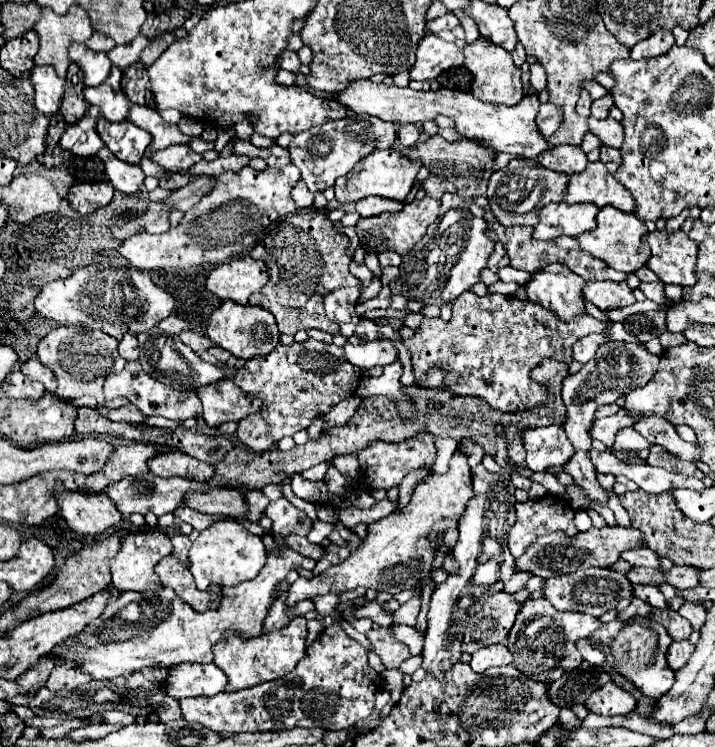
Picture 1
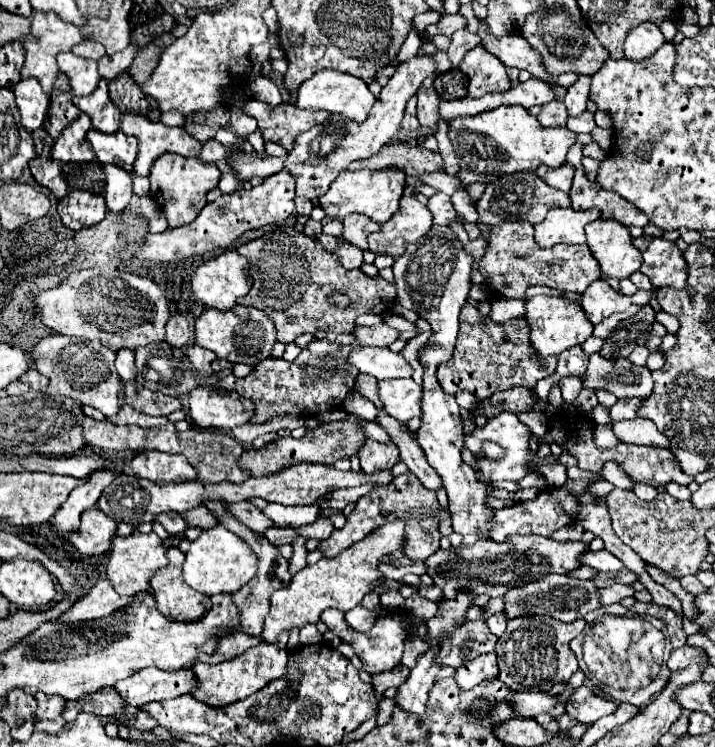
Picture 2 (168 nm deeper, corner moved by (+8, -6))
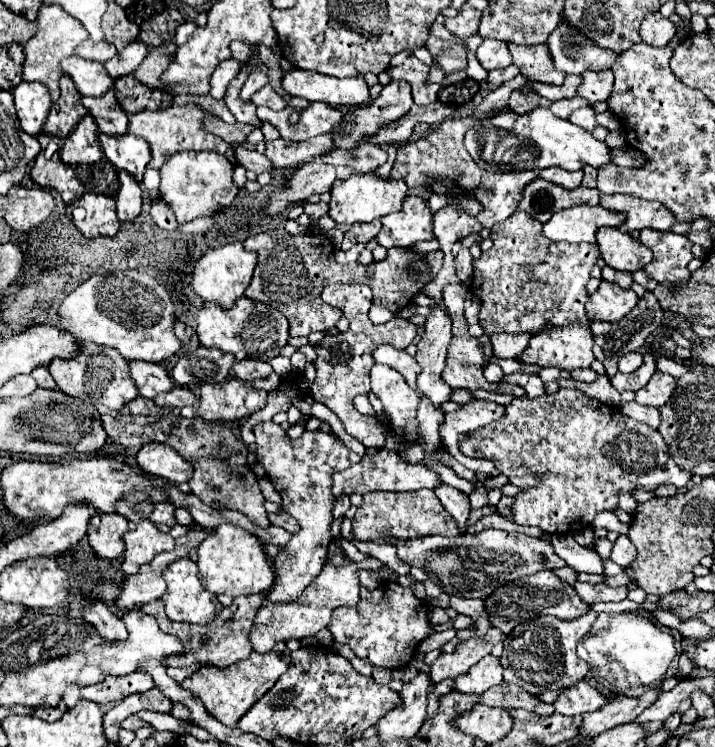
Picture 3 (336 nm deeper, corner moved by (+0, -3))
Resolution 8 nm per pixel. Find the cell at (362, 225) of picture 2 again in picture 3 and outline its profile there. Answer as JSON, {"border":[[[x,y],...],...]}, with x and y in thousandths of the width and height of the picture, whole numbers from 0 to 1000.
{"border":[[[520,295],[515,300],[492,300],[490,305],[484,305],[484,313],[481,313],[481,324],[478,324],[478,335],[487,335],[492,332],[495,327],[506,324],[506,327],[515,327],[517,321],[526,319],[526,313],[531,311],[534,300],[531,295]]]}

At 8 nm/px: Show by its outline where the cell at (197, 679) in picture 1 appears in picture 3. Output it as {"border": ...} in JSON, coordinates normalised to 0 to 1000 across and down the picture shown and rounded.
{"border":[[[185,900],[179,905],[151,905],[148,910],[143,910],[137,916],[115,921],[112,932],[120,937],[129,937],[134,942],[151,945],[151,942],[168,942],[182,929],[207,926],[213,921],[218,921],[218,916],[210,902]]]}

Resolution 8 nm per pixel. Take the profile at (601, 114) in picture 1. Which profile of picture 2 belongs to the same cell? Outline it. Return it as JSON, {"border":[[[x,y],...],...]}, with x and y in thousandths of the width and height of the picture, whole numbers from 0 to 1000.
{"border":[[[817,149],[814,154],[794,159],[794,173],[800,173],[803,178],[825,178],[831,170],[834,170],[834,165],[831,165],[831,154],[825,149]]]}

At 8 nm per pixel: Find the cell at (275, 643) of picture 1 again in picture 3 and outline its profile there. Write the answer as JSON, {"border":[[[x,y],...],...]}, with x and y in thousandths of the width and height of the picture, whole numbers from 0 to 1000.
{"border":[[[397,859],[386,862],[383,870],[372,873],[372,876],[361,876],[352,873],[350,881],[336,884],[319,894],[302,894],[302,892],[283,892],[274,902],[269,902],[266,908],[260,908],[252,918],[266,924],[271,932],[277,932],[288,950],[310,969],[316,972],[327,972],[333,969],[336,959],[341,953],[347,953],[347,948],[352,948],[383,916],[386,910],[403,897],[406,892],[406,870],[400,867]]]}

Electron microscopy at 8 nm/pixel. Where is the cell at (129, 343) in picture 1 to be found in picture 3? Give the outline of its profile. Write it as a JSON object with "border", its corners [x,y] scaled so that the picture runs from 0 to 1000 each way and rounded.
{"border":[[[179,482],[182,503],[193,517],[193,525],[204,533],[213,533],[224,525],[232,525],[241,519],[241,511],[235,506],[235,498],[224,487],[201,485],[201,482]]]}

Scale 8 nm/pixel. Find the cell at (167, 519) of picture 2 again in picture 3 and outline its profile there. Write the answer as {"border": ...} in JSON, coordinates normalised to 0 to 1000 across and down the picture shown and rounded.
{"border":[[[221,672],[213,691],[210,691],[213,699],[227,699],[232,704],[243,704],[246,701],[246,693],[243,693],[243,677],[238,672]]]}

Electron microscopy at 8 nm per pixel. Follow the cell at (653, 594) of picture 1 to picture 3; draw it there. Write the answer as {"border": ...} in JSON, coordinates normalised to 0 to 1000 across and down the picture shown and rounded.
{"border":[[[806,779],[806,793],[811,793],[814,803],[825,803],[825,809],[834,806],[867,806],[878,798],[876,784],[848,784],[848,782],[822,782],[822,779]]]}

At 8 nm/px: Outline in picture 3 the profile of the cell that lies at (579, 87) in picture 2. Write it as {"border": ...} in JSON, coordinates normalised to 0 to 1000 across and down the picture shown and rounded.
{"border":[[[822,94],[814,99],[814,112],[808,118],[808,129],[822,134],[825,139],[850,134],[850,129],[856,123],[856,112],[859,112],[859,102],[853,94],[842,94],[842,96]]]}

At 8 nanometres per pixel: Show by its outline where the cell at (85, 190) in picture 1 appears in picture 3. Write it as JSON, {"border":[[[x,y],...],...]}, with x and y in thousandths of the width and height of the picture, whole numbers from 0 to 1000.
{"border":[[[120,257],[92,276],[95,292],[106,300],[106,305],[120,316],[159,316],[168,305],[168,297],[162,292],[162,268],[157,262]]]}

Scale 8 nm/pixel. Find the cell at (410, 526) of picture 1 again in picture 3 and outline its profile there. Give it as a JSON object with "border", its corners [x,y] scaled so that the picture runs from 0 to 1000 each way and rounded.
{"border":[[[467,742],[453,755],[453,766],[425,790],[425,795],[411,806],[375,806],[361,817],[358,838],[350,846],[352,865],[358,873],[369,876],[383,867],[392,857],[422,857],[431,851],[439,851],[445,843],[456,841],[462,835],[462,819],[473,811],[498,811],[503,806],[503,763],[515,766],[531,766],[537,755],[526,747],[512,747],[509,752],[492,752],[484,742]]]}

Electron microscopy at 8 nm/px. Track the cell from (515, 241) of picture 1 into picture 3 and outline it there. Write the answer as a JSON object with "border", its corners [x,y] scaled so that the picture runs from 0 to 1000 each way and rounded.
{"border":[[[719,284],[710,295],[694,300],[688,308],[685,308],[685,319],[691,321],[691,329],[683,335],[683,337],[674,337],[674,345],[663,351],[663,369],[660,369],[660,380],[657,380],[657,391],[674,402],[674,415],[671,415],[671,434],[677,436],[680,447],[691,447],[691,444],[710,444],[710,447],[719,447],[719,444],[744,444],[750,447],[764,431],[772,431],[772,434],[794,434],[794,428],[817,428],[822,431],[820,426],[820,415],[817,415],[817,407],[822,402],[822,394],[820,394],[820,378],[825,375],[825,364],[828,359],[836,353],[836,343],[839,343],[839,335],[836,335],[836,327],[822,327],[822,324],[814,324],[814,327],[772,327],[766,319],[758,316],[758,300],[738,289],[736,284]]]}

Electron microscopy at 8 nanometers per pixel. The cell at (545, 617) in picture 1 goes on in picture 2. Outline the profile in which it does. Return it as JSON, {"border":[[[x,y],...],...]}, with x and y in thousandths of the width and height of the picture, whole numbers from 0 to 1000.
{"border":[[[766,823],[724,826],[710,831],[710,842],[694,861],[699,912],[716,925],[769,925],[778,914],[792,914],[806,898],[808,885],[797,871],[794,861],[817,842],[820,831],[806,829],[803,834],[786,834]]]}

